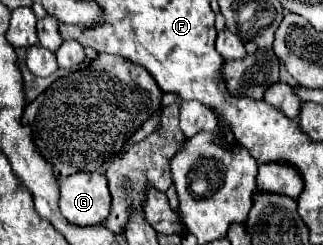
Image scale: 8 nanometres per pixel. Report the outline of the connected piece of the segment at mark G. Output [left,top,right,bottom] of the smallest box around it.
[59,172,111,226]

